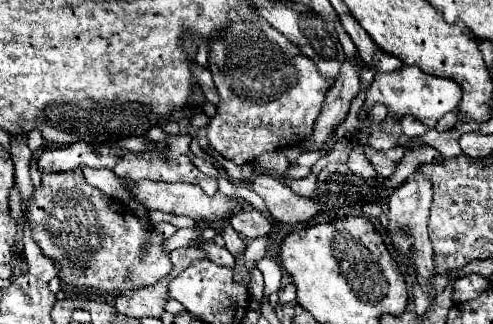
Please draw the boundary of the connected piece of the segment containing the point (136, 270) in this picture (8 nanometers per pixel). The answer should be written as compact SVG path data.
M82 169L42 175L42 185L34 191L28 205L28 221L32 225L36 243L42 247L42 253L56 263L58 277L70 287L122 295L154 285L172 271L170 253L164 249L162 239L134 213L130 213L124 203L104 195L96 187L90 187L82 175Z

